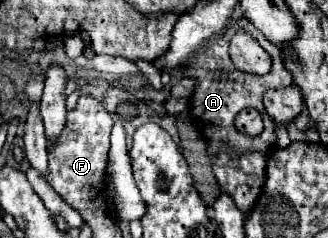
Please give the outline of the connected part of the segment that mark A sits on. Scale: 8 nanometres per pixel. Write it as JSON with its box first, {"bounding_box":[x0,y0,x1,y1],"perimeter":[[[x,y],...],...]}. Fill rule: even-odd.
{"bounding_box":[184,16,292,158],"perimeter":[[[244,16],[232,20],[232,24],[224,30],[224,34],[220,38],[216,38],[204,50],[200,50],[196,56],[192,56],[186,62],[186,70],[188,72],[184,72],[184,76],[196,80],[194,92],[190,96],[190,114],[192,114],[192,120],[194,120],[196,128],[200,130],[202,138],[208,144],[206,150],[208,150],[208,156],[210,158],[214,158],[214,154],[222,146],[228,148],[228,150],[232,150],[232,152],[236,150],[236,152],[262,152],[262,154],[268,154],[276,146],[274,122],[270,120],[270,116],[266,116],[266,110],[264,110],[264,104],[262,104],[262,96],[264,96],[266,90],[288,88],[292,84],[292,80],[290,80],[290,74],[286,72],[286,68],[282,68],[280,50],[274,44],[270,44],[270,40],[258,28],[254,28]],[[238,28],[244,28],[250,36],[254,36],[258,40],[258,44],[272,56],[272,68],[270,68],[268,74],[256,76],[256,74],[246,74],[246,72],[234,68],[234,64],[232,64],[232,60],[228,56],[228,44],[230,44],[232,34]],[[244,108],[256,108],[262,114],[262,120],[264,120],[262,134],[248,136],[248,134],[242,134],[242,132],[236,130],[234,118]]]}

